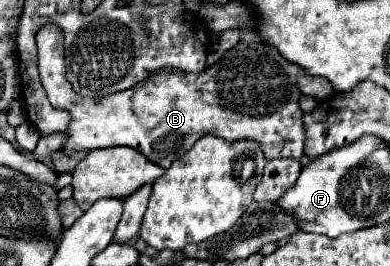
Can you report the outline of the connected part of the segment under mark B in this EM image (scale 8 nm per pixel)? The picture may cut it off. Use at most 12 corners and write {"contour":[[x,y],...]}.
{"contour":[[37,32],[69,154],[129,146],[167,170],[199,138],[305,158],[303,70],[257,32],[199,74],[81,98]]}

